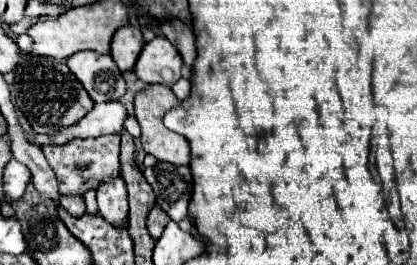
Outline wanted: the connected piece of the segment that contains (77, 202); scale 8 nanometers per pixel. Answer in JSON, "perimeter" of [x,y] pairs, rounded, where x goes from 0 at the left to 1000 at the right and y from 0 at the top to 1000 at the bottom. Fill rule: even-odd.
{"perimeter":[[[146,740],[144,774],[156,781],[177,819],[194,819],[206,796],[206,774],[197,740]]]}

